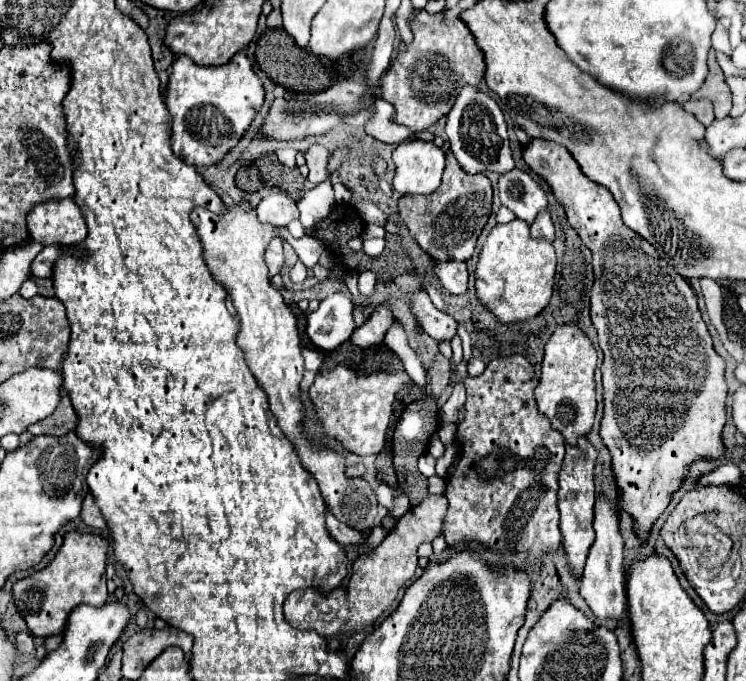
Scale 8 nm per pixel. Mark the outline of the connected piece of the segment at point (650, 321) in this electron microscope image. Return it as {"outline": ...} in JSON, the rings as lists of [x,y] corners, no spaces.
{"outline":[[[532,139],[526,147],[524,147],[524,161],[528,163],[528,167],[540,175],[552,189],[556,201],[564,207],[566,211],[566,217],[568,217],[568,223],[576,229],[576,233],[580,235],[582,243],[592,251],[592,267],[594,267],[594,275],[596,275],[596,281],[594,281],[594,287],[592,287],[592,309],[590,309],[590,317],[592,317],[592,323],[594,327],[598,329],[598,343],[600,343],[600,349],[604,351],[604,361],[602,361],[602,383],[604,383],[604,417],[602,417],[602,427],[600,427],[600,435],[602,435],[602,441],[604,445],[610,449],[612,453],[612,469],[614,469],[614,475],[616,475],[616,481],[622,489],[622,507],[634,517],[634,523],[636,523],[636,529],[638,529],[638,535],[640,537],[646,537],[650,525],[662,515],[662,511],[666,509],[668,501],[670,501],[670,495],[680,487],[682,483],[682,477],[684,477],[684,471],[686,471],[686,465],[690,465],[694,459],[698,457],[718,457],[724,453],[724,445],[722,445],[722,427],[726,423],[726,409],[724,409],[724,403],[726,403],[726,381],[724,381],[724,359],[714,351],[712,347],[712,337],[708,333],[708,327],[702,319],[702,313],[698,309],[698,303],[696,303],[696,293],[694,289],[690,287],[690,283],[676,273],[674,267],[666,265],[666,261],[662,261],[656,253],[654,247],[650,247],[650,243],[644,239],[644,237],[638,237],[638,233],[634,233],[632,229],[628,229],[624,223],[622,223],[622,217],[620,217],[620,209],[618,209],[618,203],[614,201],[612,193],[590,181],[578,167],[578,163],[574,161],[574,157],[570,155],[570,151],[566,151],[564,145],[558,145],[554,141],[544,141],[544,139]]]}

